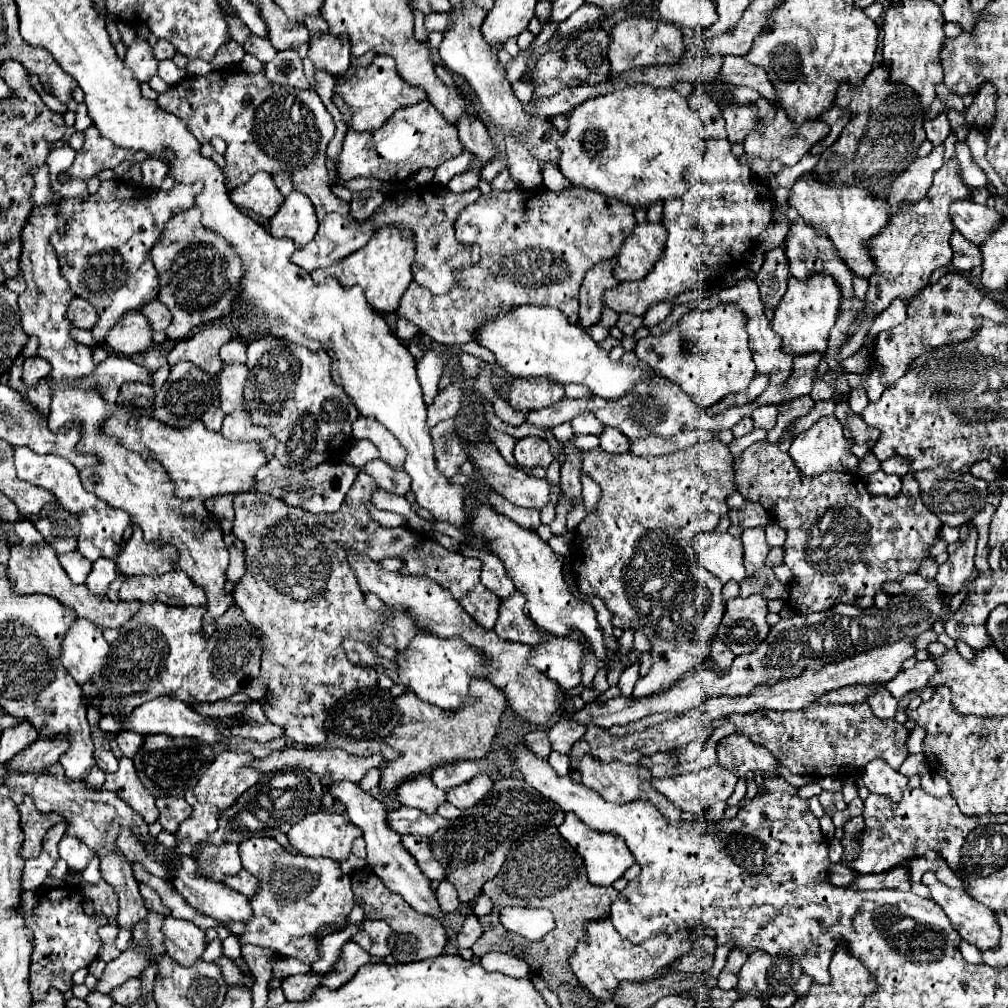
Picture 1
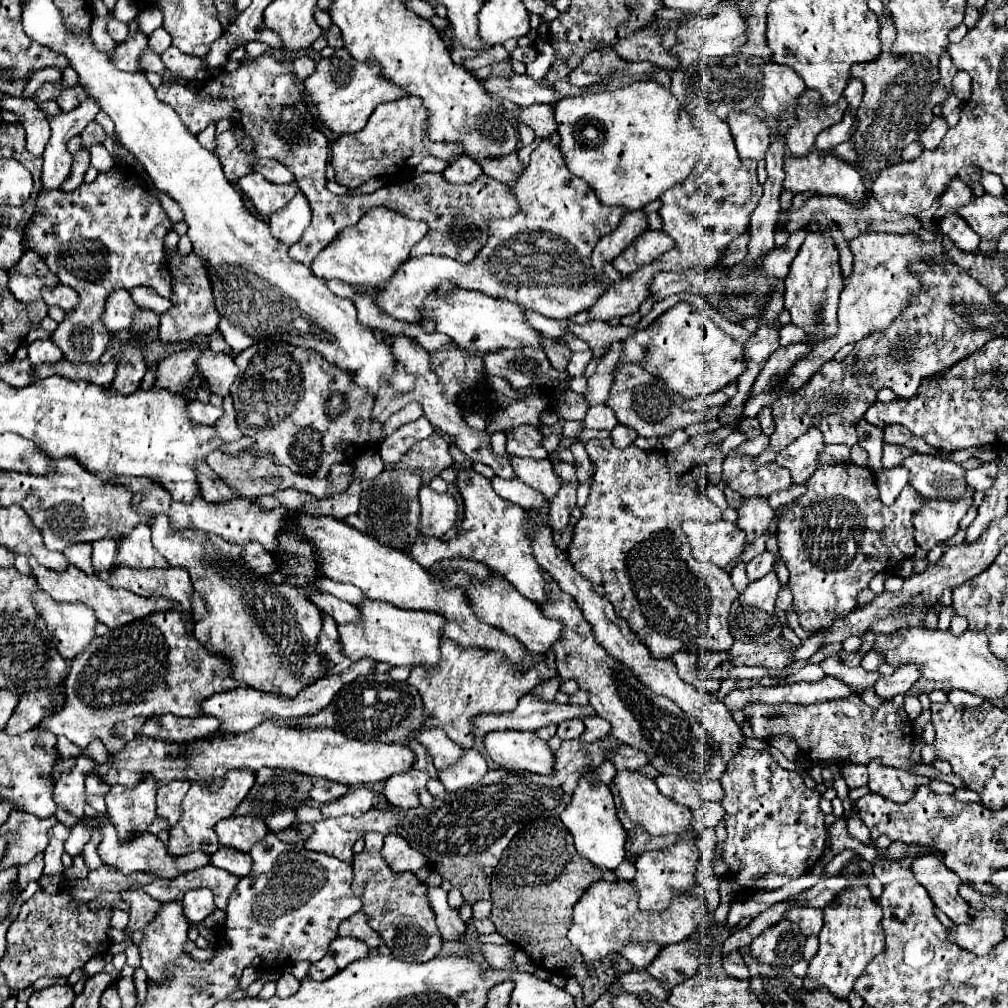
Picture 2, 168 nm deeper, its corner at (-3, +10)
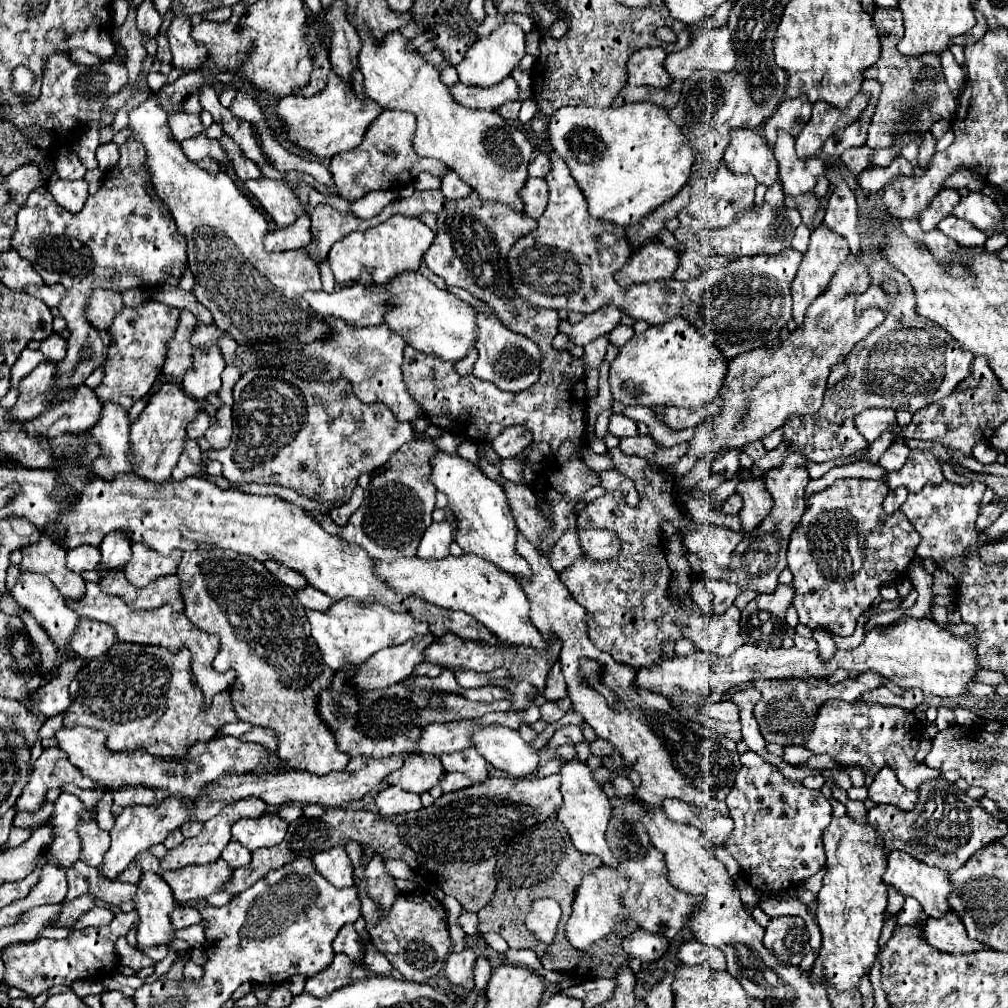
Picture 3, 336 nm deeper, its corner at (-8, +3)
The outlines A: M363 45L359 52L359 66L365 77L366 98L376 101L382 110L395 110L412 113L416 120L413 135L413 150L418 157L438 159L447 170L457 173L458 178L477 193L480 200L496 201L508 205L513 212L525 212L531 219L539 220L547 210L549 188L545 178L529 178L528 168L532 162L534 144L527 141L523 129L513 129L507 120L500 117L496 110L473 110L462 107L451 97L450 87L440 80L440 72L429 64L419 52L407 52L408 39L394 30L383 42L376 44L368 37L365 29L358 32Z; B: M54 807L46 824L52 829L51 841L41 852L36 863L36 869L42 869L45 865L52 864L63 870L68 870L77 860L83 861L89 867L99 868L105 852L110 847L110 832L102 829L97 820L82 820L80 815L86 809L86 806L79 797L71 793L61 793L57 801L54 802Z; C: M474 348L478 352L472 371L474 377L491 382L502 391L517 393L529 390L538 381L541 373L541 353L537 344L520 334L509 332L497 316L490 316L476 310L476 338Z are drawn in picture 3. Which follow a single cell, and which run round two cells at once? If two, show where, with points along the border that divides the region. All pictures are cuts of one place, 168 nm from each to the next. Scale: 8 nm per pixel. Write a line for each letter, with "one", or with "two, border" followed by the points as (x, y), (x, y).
A: two, border (528, 177), (519, 193), (524, 211)
B: two, border (81, 819), (76, 825), (76, 832), (80, 839), (80, 859)
C: one

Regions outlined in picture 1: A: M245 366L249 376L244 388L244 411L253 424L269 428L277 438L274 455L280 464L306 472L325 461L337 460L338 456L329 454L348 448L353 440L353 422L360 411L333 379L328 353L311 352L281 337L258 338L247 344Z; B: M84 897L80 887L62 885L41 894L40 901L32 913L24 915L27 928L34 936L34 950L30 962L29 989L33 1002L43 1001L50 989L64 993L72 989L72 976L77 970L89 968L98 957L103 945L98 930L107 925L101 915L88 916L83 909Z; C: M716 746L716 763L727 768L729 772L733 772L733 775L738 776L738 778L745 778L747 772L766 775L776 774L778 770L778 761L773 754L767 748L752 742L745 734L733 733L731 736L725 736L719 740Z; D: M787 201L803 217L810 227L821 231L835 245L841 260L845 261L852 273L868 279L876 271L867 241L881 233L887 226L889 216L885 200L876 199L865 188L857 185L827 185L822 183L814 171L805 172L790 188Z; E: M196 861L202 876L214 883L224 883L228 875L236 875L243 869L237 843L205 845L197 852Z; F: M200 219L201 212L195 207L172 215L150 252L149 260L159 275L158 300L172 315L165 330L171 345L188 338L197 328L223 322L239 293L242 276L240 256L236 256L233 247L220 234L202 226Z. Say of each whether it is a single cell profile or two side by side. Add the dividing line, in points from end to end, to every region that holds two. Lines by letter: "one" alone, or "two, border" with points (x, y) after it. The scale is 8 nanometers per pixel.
A: one
B: one
C: one
D: one
E: one
F: one

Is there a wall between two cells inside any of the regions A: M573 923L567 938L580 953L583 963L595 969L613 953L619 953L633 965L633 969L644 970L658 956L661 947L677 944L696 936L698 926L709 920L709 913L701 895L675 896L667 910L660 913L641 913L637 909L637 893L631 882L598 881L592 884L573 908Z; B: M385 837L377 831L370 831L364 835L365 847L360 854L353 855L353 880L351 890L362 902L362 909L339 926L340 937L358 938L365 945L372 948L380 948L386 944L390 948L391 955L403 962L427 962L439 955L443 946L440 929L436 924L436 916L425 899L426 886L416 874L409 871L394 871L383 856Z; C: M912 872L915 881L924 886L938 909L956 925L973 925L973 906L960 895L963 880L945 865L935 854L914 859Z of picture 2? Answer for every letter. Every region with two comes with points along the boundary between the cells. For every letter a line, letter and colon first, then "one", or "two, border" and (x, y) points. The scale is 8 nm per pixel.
A: two, border (661, 946), (652, 942), (628, 942), (619, 952)
B: two, border (361, 910), (367, 915), (368, 922), (378, 932), (384, 943)
C: one

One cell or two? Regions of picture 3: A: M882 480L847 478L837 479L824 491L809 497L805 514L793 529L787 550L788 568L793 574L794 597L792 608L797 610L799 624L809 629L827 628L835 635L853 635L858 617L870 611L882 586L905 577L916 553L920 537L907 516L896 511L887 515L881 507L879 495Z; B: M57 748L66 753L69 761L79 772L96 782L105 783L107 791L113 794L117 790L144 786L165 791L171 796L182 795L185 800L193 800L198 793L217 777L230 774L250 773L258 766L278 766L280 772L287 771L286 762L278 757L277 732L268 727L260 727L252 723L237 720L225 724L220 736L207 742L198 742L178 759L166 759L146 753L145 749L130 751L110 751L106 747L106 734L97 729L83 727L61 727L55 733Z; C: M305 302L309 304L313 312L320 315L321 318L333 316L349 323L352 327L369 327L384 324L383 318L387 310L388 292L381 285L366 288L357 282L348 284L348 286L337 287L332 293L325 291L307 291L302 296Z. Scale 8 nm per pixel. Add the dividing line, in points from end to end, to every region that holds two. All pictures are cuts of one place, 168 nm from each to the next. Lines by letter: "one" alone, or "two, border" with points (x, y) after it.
A: one
B: two, border (220, 736), (224, 734), (234, 736), (248, 743), (260, 744), (275, 752)
C: one

